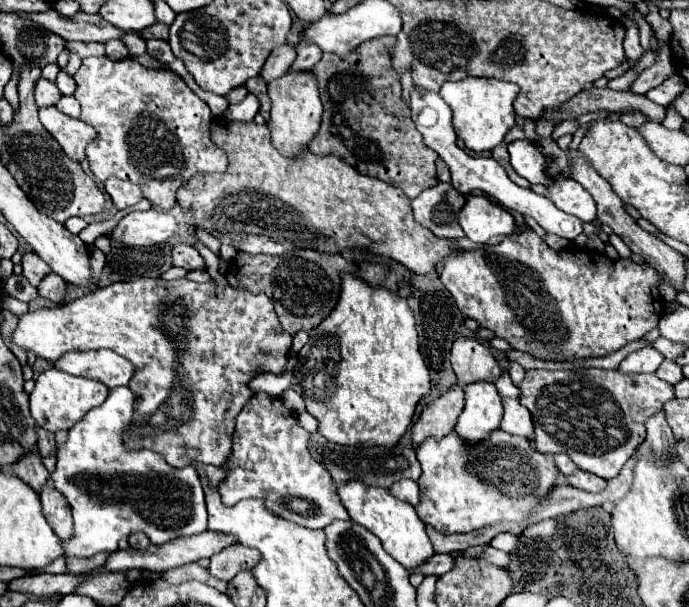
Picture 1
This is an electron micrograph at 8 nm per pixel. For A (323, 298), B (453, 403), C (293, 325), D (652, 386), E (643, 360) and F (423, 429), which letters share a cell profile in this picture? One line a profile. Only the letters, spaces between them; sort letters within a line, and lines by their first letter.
A C
B F
D
E

